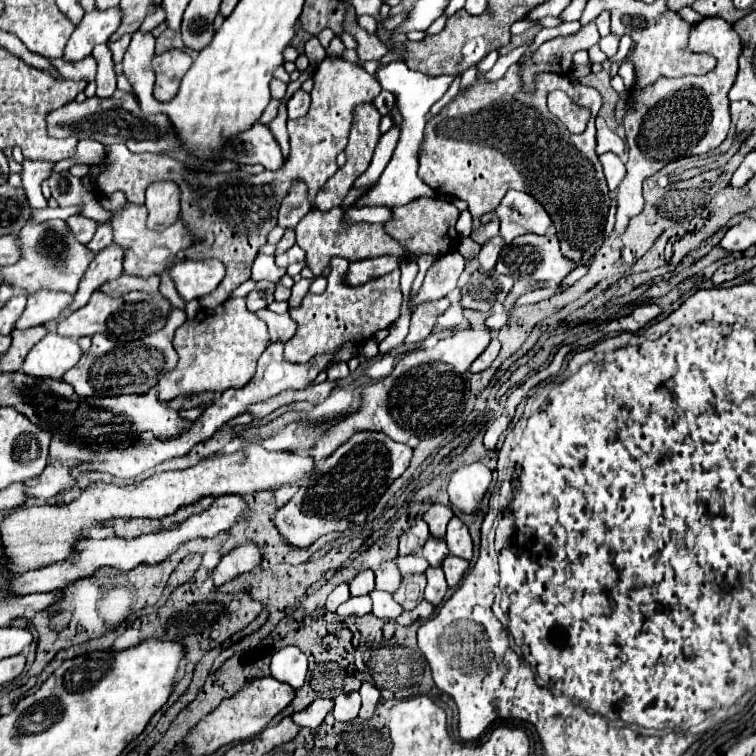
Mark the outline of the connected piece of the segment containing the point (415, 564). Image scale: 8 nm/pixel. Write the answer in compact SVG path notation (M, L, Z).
M420 554L398 556L398 558L396 558L396 562L398 562L398 568L400 568L402 576L406 576L406 574L420 574L420 572L424 572L424 570L428 568L426 558L424 558L424 556L420 556Z

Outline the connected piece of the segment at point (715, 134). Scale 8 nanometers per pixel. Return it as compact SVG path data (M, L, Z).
M704 18L694 26L688 42L692 52L708 52L718 64L716 70L704 76L684 76L684 78L660 78L656 86L648 86L636 94L634 106L628 106L624 116L626 130L626 176L618 186L618 212L614 232L624 234L630 218L638 216L644 210L642 182L664 168L668 162L674 162L684 156L696 156L718 148L730 128L728 112L728 90L732 88L738 72L738 56L742 50L740 36L732 30L722 18Z

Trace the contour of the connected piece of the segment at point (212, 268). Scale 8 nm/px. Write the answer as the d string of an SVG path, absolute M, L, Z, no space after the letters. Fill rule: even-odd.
M200 260L176 264L170 278L184 302L210 294L224 278L224 264L220 260Z

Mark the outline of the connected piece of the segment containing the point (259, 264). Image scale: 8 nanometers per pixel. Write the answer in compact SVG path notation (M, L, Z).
M260 254L252 266L252 280L270 280L278 282L286 274L286 268L278 268L274 256Z

